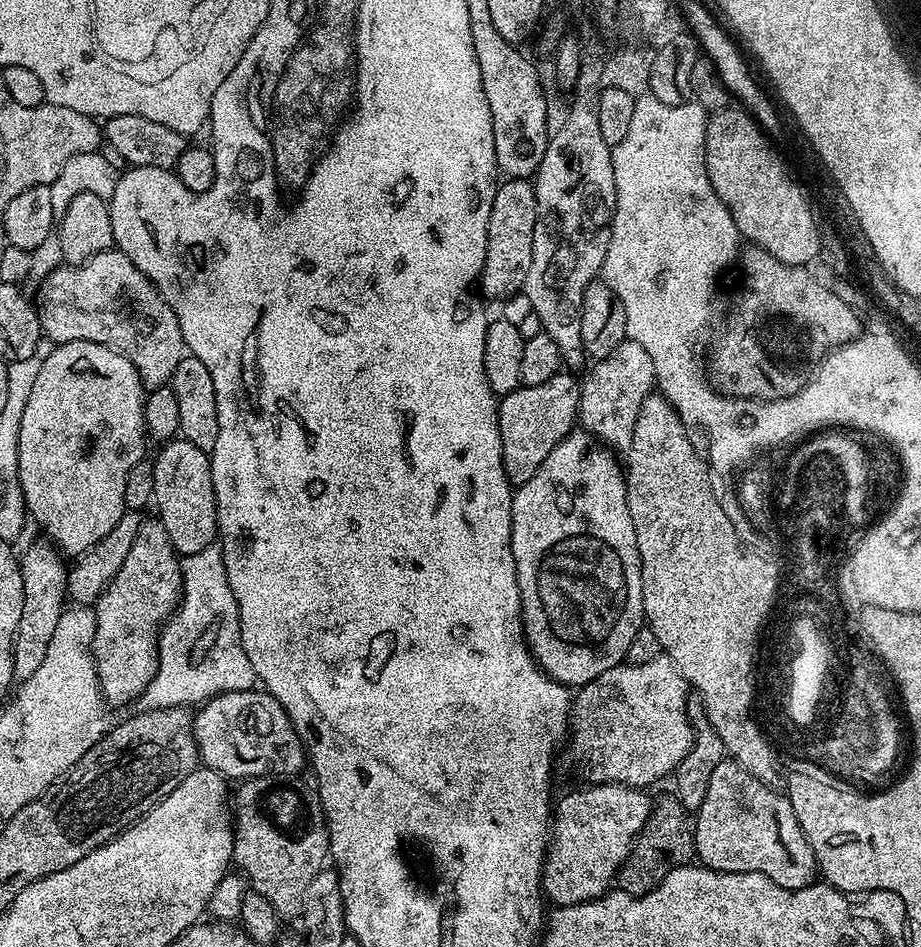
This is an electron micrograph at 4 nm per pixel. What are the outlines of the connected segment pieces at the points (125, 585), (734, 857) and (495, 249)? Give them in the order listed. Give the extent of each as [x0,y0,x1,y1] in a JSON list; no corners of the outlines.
[[92,519,184,705],[694,758,818,890],[478,178,536,301]]

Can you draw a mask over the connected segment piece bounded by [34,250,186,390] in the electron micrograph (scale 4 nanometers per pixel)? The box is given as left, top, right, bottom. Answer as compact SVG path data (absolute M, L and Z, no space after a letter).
M109 250L94 254L81 264L64 264L39 281L38 288L40 293L34 296L34 303L40 319L40 331L53 345L98 342L112 348L125 356L134 370L138 370L145 389L165 387L171 381L174 370L178 370L178 362L182 362L186 355L186 345L174 310L160 297L150 278L142 274L142 270L138 270L124 252Z

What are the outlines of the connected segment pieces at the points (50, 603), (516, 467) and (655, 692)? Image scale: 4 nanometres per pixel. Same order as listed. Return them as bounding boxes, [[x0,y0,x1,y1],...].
[[12,543,68,682],[498,370,581,484],[570,656,694,789]]

